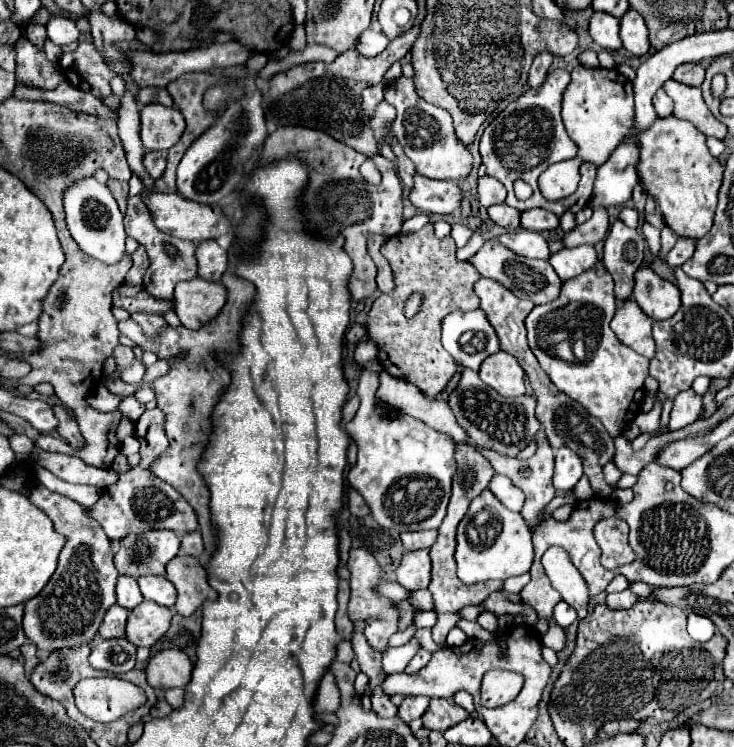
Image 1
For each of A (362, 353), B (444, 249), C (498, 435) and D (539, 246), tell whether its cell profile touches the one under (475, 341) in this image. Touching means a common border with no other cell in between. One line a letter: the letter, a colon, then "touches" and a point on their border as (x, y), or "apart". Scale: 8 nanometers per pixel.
A: apart
B: touches (441, 332)
C: touches (471, 369)
D: apart

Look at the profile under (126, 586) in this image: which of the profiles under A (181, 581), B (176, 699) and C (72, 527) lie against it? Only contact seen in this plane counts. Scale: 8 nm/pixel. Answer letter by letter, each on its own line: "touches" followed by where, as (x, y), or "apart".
A: apart
B: apart
C: touches (115, 589)

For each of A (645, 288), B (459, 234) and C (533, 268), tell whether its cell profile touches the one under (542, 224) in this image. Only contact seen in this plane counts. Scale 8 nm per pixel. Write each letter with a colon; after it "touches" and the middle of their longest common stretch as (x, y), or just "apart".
A: apart
B: apart
C: apart

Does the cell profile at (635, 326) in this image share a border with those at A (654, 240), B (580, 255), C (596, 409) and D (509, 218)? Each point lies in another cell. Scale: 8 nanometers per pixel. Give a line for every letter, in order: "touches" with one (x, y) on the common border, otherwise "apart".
A: apart
B: apart
C: touches (620, 340)
D: apart

